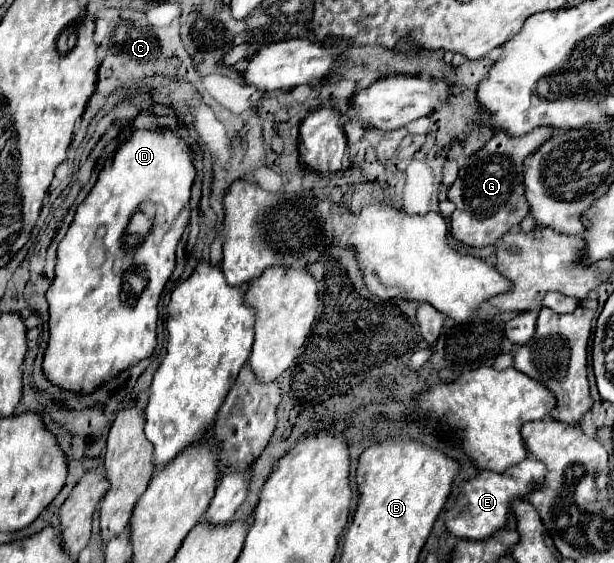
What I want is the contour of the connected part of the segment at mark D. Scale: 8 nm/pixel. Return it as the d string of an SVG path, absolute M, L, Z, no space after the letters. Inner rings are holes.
M131 129L127 139L121 143L117 153L111 161L107 161L99 173L97 183L85 197L85 201L77 207L73 223L65 239L59 243L57 251L57 267L55 267L55 281L47 291L49 301L49 345L45 351L43 371L49 381L67 389L89 393L97 389L103 381L109 381L119 371L135 365L137 361L149 357L155 349L155 327L157 327L157 303L161 291L175 269L175 247L189 223L189 199L191 187L195 181L195 167L193 167L193 149L191 145L175 131L175 129ZM151 201L155 203L155 217L145 237L145 251L141 251L141 261L135 257L135 265L143 267L147 273L147 283L137 297L125 299L123 293L123 271L115 269L115 257L121 257L121 237L129 225L131 215L137 211L139 203ZM101 239L103 245L103 263L93 265L91 261L91 245Z

